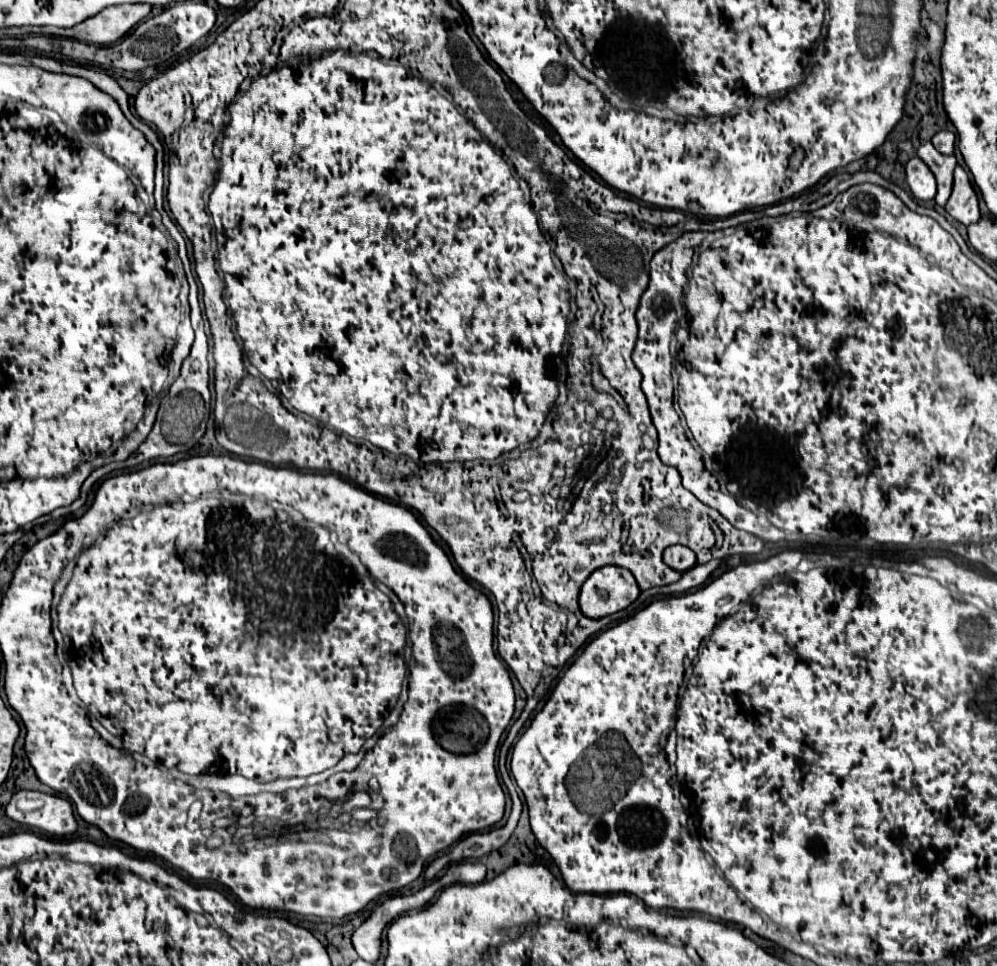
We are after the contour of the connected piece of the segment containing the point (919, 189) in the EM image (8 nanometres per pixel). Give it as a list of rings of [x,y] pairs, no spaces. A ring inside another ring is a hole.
[[[914,156],[906,164],[906,180],[908,180],[910,192],[916,200],[934,200],[934,196],[936,196],[936,178],[934,178],[932,170],[920,158]]]

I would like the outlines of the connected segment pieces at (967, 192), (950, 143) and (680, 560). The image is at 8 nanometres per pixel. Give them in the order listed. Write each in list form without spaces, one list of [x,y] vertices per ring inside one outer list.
[[[956,166],[954,170],[954,190],[946,204],[946,212],[964,226],[970,226],[980,220],[978,194],[962,166]]]
[[[940,130],[934,138],[932,144],[938,152],[942,154],[954,154],[954,146],[956,146],[956,136],[950,130]]]
[[[676,544],[664,550],[664,562],[678,572],[686,572],[696,566],[696,554],[690,548]]]

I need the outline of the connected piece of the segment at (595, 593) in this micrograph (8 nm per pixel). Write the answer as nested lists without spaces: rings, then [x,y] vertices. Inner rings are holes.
[[[604,566],[590,574],[580,590],[580,610],[590,618],[602,618],[624,610],[638,598],[636,578],[620,566]]]

